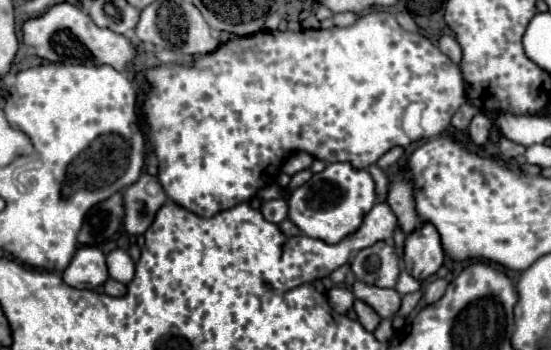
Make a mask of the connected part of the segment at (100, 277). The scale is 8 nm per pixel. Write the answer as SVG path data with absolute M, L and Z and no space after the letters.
M82 245L76 249L70 265L62 271L62 279L78 289L96 289L108 279L104 253L96 247Z

